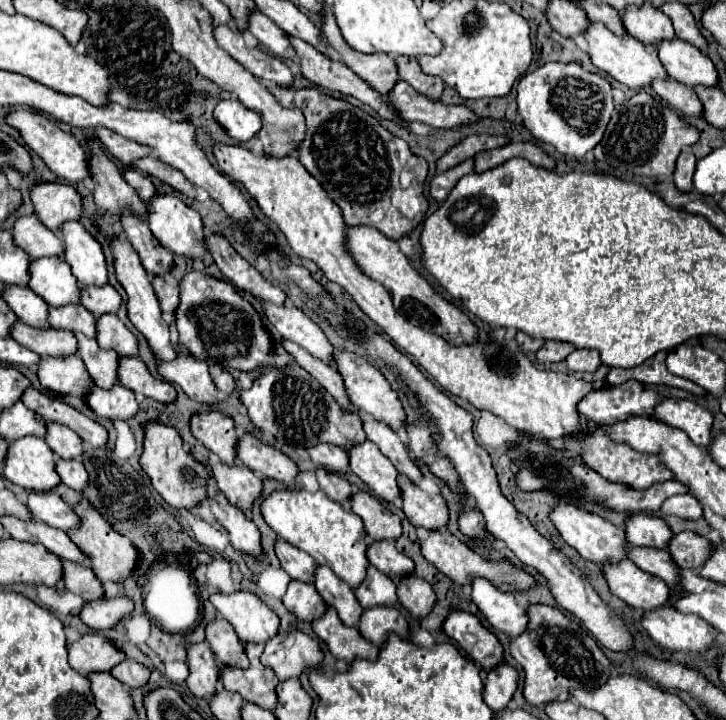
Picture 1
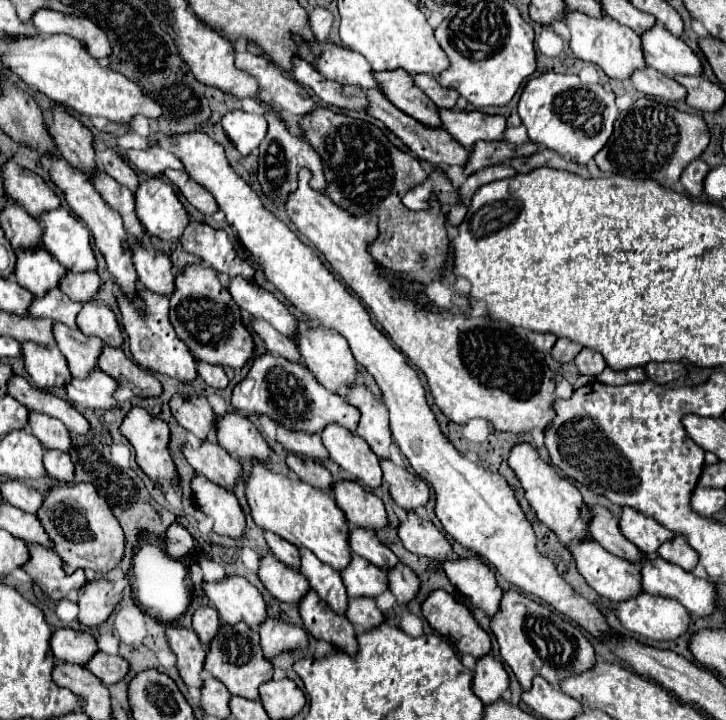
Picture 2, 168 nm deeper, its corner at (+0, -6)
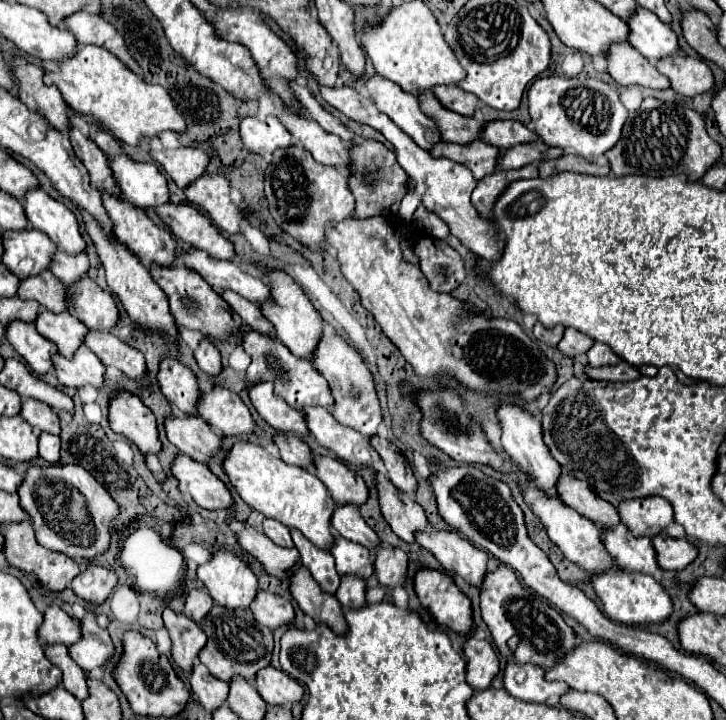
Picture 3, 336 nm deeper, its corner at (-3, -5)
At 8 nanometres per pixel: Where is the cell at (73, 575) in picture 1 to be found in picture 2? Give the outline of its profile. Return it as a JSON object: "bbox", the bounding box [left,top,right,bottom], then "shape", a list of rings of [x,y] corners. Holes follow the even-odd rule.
{"bbox":[22,544,86,600],"shape":[[[26,544],[30,550],[30,562],[22,566],[26,574],[32,576],[32,580],[52,598],[52,600],[62,600],[70,592],[80,590],[86,584],[84,570],[76,570],[74,574],[66,574],[62,568],[62,560],[58,554],[50,548],[36,546],[36,544]]]}

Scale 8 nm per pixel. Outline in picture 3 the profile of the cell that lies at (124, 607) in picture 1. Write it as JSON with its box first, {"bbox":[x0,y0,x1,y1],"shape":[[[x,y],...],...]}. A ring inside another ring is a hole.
{"bbox":[71,565,117,605],"shape":[[[87,565],[71,583],[71,589],[77,597],[85,599],[91,605],[101,605],[111,595],[117,585],[117,575],[105,567]]]}

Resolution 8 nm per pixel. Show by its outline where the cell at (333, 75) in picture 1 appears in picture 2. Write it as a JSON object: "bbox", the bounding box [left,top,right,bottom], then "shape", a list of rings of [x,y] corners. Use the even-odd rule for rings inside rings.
{"bbox":[344,86,470,168],"shape":[[[344,86],[344,90],[346,90],[348,94],[352,94],[352,92],[364,92],[366,98],[368,98],[368,102],[370,102],[370,106],[368,106],[370,112],[368,112],[368,114],[374,116],[376,120],[380,120],[380,122],[382,122],[394,136],[398,136],[398,138],[404,142],[404,146],[408,146],[420,160],[428,160],[428,162],[440,164],[440,166],[452,166],[452,164],[456,164],[456,166],[462,166],[462,168],[464,168],[464,162],[468,162],[470,152],[468,152],[464,146],[460,146],[444,128],[426,128],[426,126],[420,124],[418,120],[412,120],[408,114],[400,112],[382,92],[378,92],[378,90],[362,90],[362,88],[356,88],[356,86]]]}

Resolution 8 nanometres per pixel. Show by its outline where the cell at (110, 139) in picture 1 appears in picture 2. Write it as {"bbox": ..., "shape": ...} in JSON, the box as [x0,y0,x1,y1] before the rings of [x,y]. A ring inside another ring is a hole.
{"bbox":[126,146,184,176],"shape":[[[150,146],[146,150],[128,150],[126,158],[132,166],[136,166],[140,172],[144,172],[148,176],[158,176],[166,168],[184,170],[180,160],[172,152],[168,152],[166,148],[160,148],[160,146]]]}

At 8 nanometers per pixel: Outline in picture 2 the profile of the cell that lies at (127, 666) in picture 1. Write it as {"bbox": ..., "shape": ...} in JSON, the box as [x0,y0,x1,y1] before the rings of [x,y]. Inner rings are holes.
{"bbox":[84,652,128,686],"shape":[[[96,652],[90,660],[88,666],[84,666],[92,674],[96,674],[106,686],[118,682],[126,672],[128,672],[128,662],[122,656],[110,656],[104,652]]]}

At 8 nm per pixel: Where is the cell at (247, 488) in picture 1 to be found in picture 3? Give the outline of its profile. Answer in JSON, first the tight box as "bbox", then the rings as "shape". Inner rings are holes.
{"bbox":[165,417,221,465],"shape":[[[169,417],[165,421],[167,439],[179,453],[207,465],[221,449],[221,437],[201,417]]]}

